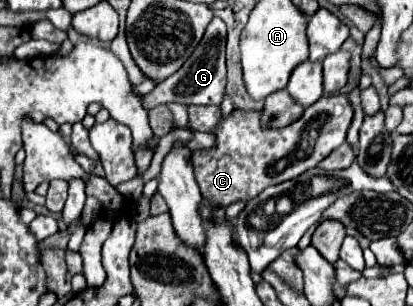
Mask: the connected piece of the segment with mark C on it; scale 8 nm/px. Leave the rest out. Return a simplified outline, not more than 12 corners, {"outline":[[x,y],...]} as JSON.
{"outline":[[346,95],[262,129],[260,111],[188,107],[216,135],[192,153],[204,201],[228,207],[296,179],[344,143]]}

